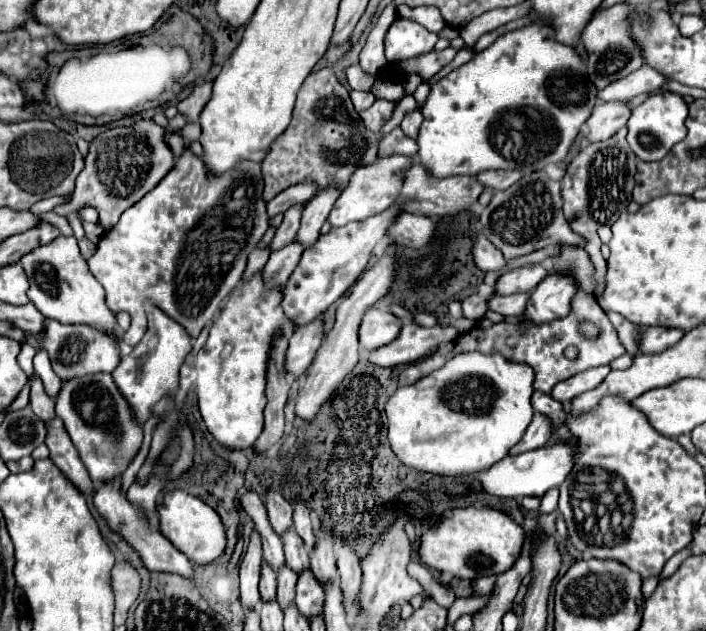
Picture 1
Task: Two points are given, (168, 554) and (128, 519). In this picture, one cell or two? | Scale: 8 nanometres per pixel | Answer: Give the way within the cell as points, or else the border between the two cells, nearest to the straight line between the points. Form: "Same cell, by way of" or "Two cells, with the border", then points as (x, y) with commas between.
Same cell, by way of (148, 539)

